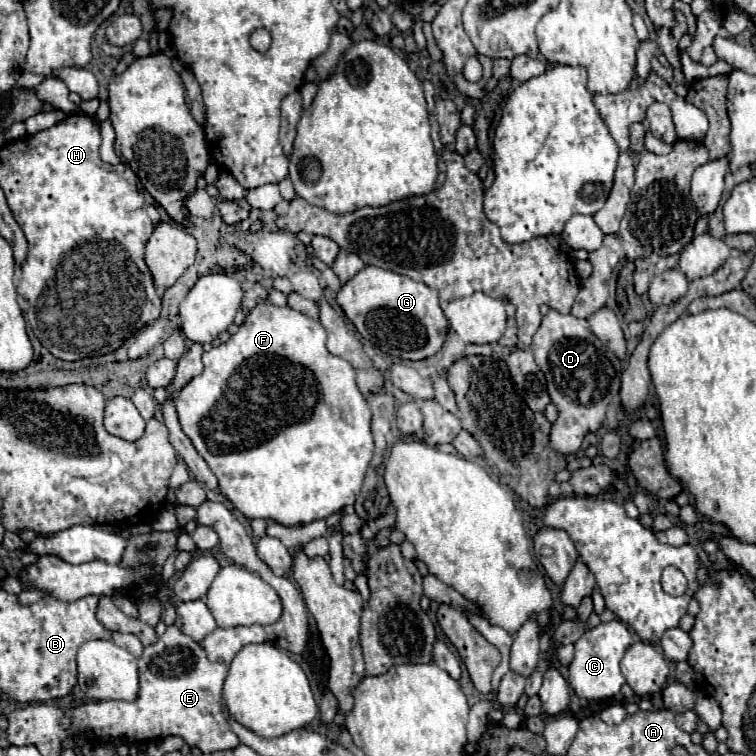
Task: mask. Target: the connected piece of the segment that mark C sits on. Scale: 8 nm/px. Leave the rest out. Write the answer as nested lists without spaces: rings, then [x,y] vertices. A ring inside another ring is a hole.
[[[614,619],[610,623],[600,623],[594,629],[584,631],[584,635],[574,643],[576,653],[570,663],[570,687],[576,691],[578,697],[584,699],[606,699],[620,691],[620,687],[626,683],[624,675],[620,673],[620,659],[624,657],[626,649],[634,643],[632,633],[628,627]]]

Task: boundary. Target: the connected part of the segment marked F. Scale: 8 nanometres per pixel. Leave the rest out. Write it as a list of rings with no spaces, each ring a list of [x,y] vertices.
[[[272,303],[256,305],[226,343],[202,357],[204,371],[174,399],[182,431],[216,473],[222,493],[248,519],[272,519],[280,525],[300,525],[326,519],[344,505],[354,505],[368,463],[374,455],[370,409],[356,387],[354,367],[328,353],[320,321]]]

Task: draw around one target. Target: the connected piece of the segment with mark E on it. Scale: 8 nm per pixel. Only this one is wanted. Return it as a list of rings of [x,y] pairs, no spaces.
[[[168,625],[166,633],[162,633],[156,643],[144,647],[142,657],[138,659],[140,673],[140,693],[134,703],[114,703],[114,701],[96,701],[96,703],[80,703],[68,709],[72,717],[72,733],[90,733],[98,741],[102,739],[118,739],[122,743],[148,743],[156,739],[164,739],[168,735],[182,737],[188,745],[198,747],[202,753],[226,751],[238,747],[240,739],[232,733],[228,725],[228,715],[222,707],[222,683],[226,679],[228,667],[224,663],[208,661],[200,643],[192,641],[186,633],[182,633],[176,625]]]

